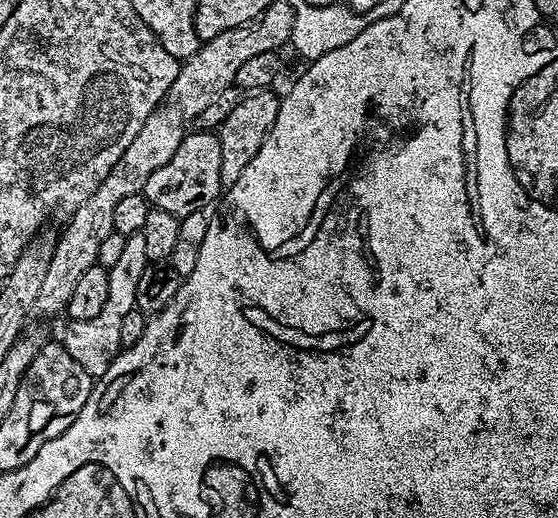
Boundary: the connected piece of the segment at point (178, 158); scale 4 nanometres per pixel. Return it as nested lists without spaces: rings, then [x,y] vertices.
[[[195,129],[192,135],[191,132],[184,134],[181,145],[177,145],[177,153],[173,153],[173,157],[149,177],[141,193],[152,207],[182,217],[207,209],[218,195],[220,198],[223,190],[219,136],[207,129]]]

